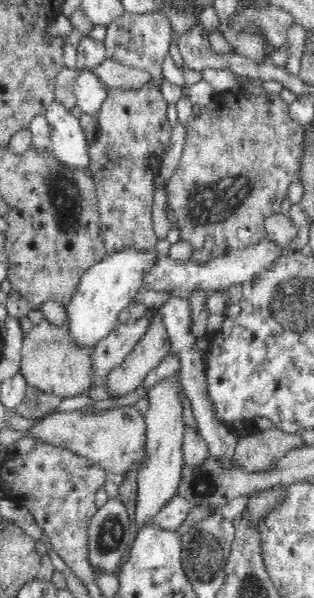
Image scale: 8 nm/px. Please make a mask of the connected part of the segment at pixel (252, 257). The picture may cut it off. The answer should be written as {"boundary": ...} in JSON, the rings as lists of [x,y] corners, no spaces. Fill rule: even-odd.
{"boundary":[[[264,235],[258,243],[248,245],[248,247],[242,249],[229,251],[226,255],[213,256],[205,265],[195,264],[192,260],[176,262],[168,257],[161,258],[157,260],[157,265],[146,273],[144,289],[154,289],[154,291],[164,290],[166,292],[176,289],[193,291],[198,288],[212,291],[224,289],[226,291],[231,284],[251,280],[258,273],[266,271],[268,267],[272,267],[272,264],[281,259],[284,253],[288,251],[289,247],[285,250],[285,247],[279,245],[275,239]]]}

